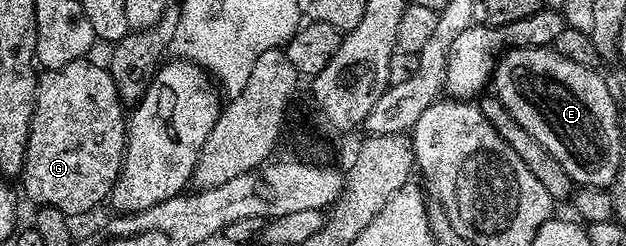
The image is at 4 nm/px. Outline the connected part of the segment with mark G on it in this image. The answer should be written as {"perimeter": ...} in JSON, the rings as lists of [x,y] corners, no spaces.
{"perimeter":[[[73,60],[61,63],[53,72],[48,72],[39,77],[36,86],[36,105],[34,106],[34,114],[32,115],[32,125],[28,131],[28,149],[26,150],[26,162],[22,173],[22,181],[24,180],[24,192],[32,200],[37,200],[37,205],[45,208],[57,208],[62,210],[64,215],[69,218],[80,216],[83,212],[88,212],[91,208],[96,208],[100,203],[107,201],[112,192],[112,188],[117,182],[120,174],[121,164],[124,160],[125,139],[126,139],[126,108],[120,101],[119,91],[115,88],[114,78],[108,72],[107,67],[103,63],[91,64],[88,60]]]}

